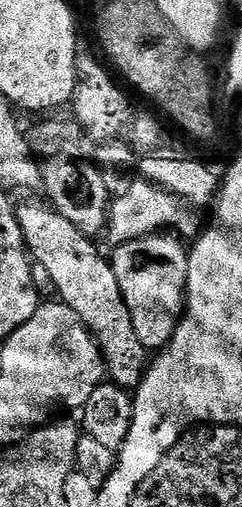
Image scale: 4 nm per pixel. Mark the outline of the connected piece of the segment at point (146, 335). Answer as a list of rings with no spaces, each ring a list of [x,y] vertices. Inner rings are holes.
[[[168,231],[151,233],[128,241],[125,245],[115,246],[110,260],[114,275],[118,275],[118,287],[122,287],[122,299],[126,299],[126,307],[130,307],[130,320],[134,323],[134,331],[138,339],[149,351],[167,349],[172,341],[176,328],[180,326],[180,318],[184,316],[186,294],[188,291],[188,255],[184,249],[185,242],[179,236]]]

